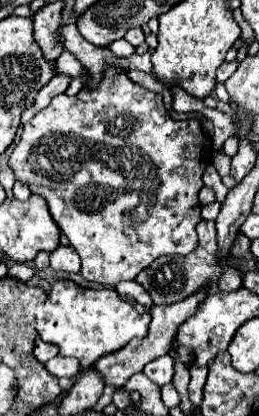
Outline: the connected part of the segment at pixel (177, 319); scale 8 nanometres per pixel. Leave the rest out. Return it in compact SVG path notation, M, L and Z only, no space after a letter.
M203 289L203 291L199 291L199 293L195 293L195 295L187 297L187 299L183 299L183 301L179 301L179 303L171 303L171 305L155 305L155 307L151 309L151 313L153 313L153 321L151 321L151 325L149 325L149 335L147 335L143 341L133 339L125 349L119 349L117 353L109 353L109 355L101 357L101 361L97 361L95 365L91 365L91 369L97 371L97 373L101 373L105 385L123 387L123 385L129 381L131 375L143 371L145 363L153 361L155 357L161 357L161 355L169 353L169 349L171 349L171 341L173 341L173 337L175 337L175 333L177 333L177 327L179 327L187 317L191 317L191 315L195 313L197 305L201 303L201 299L203 299L205 295L207 295L207 293L205 293L205 289Z

